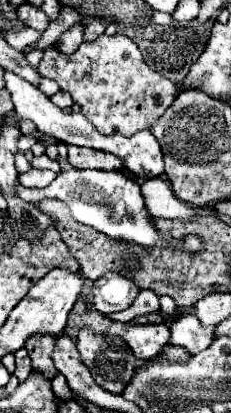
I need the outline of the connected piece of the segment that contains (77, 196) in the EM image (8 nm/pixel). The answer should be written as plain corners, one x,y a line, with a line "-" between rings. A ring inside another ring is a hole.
67,169
67,171
61,171
55,177
55,181
45,189
27,189
18,185
16,194
23,201
31,201
31,203
37,203
47,197
59,199
65,205
69,205
73,217
79,223
93,227
111,239
133,241
139,245
151,245
161,239
157,229
151,225
151,215
147,213
143,205
139,183
125,177
121,171
107,173
107,171
91,171
91,169

